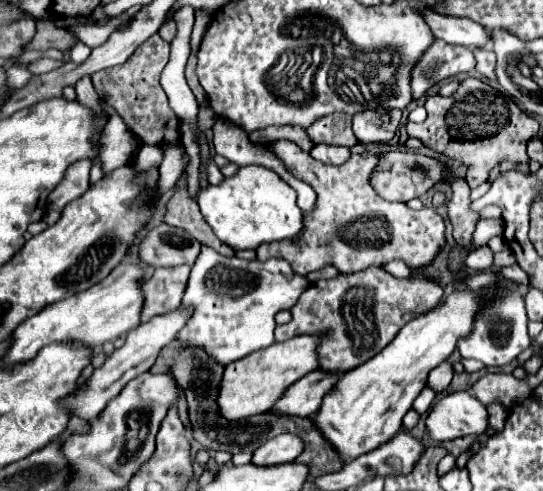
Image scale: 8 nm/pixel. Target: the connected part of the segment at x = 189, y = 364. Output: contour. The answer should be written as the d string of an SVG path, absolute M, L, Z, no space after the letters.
M172 342L166 348L162 348L162 352L156 358L150 372L162 374L168 368L172 368L176 380L182 382L180 386L184 388L188 406L190 406L190 422L194 428L194 440L198 440L206 450L226 450L230 454L254 452L260 444L264 444L272 436L294 434L304 440L304 452L298 458L310 458L310 472L336 472L342 468L342 460L336 456L332 446L328 442L324 442L324 438L314 428L310 418L274 418L268 414L258 414L258 416L250 416L244 420L232 420L232 422L220 418L216 414L216 396L218 396L218 382L222 378L224 366L214 364L214 360L210 356L206 356L204 352L194 350L194 348L190 348L190 352L186 352L186 350L180 350L180 342Z

